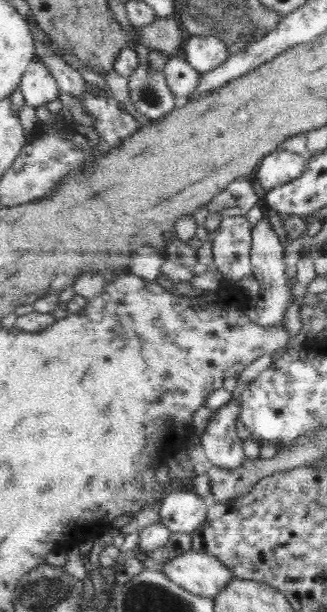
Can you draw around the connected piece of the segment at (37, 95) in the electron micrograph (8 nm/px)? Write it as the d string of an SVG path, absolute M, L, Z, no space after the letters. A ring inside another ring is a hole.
M37 60L29 63L19 82L18 90L24 102L35 108L45 106L61 95L55 77L51 75L45 63Z

